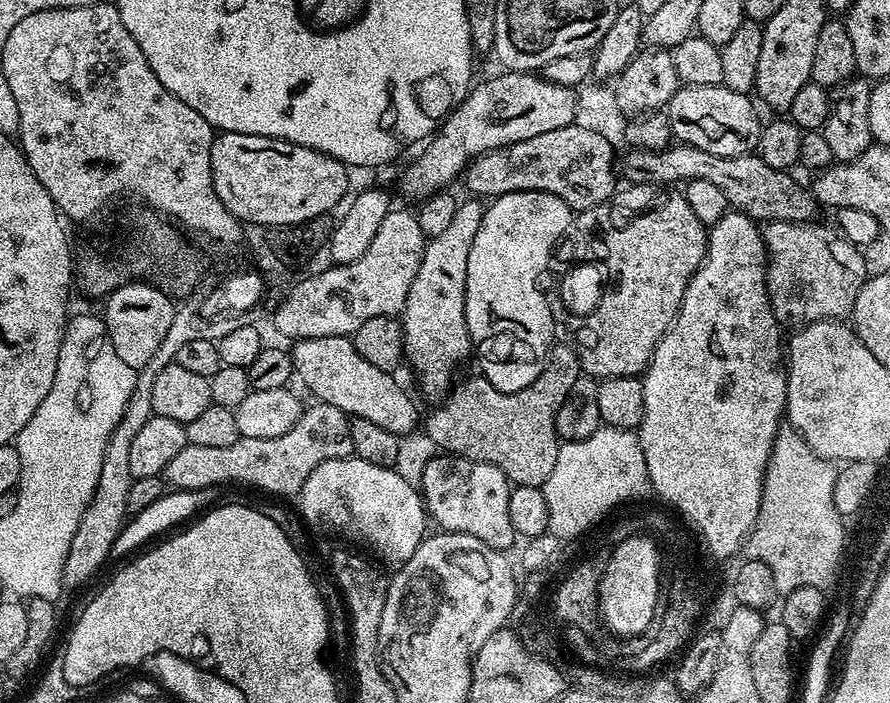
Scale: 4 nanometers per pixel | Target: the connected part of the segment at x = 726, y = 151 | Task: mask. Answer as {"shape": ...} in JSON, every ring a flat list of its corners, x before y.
{"shape":[[723,85,678,88,666,106,673,137,720,157,743,156,755,151,763,125,748,99,745,93,731,91]]}

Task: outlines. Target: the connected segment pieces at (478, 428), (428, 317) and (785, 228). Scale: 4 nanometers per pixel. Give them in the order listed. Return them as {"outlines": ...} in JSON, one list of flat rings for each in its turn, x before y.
{"outlines":[[[575,363,572,364,566,365,564,369,545,367,533,384,517,392,498,390,483,378,470,380,456,390,454,388,444,401,449,400,441,408,436,408,429,414,426,433,436,443,437,449,445,453,460,456,464,460,493,464,504,472,507,480,521,488,540,488,550,478,550,470,554,470,554,462,558,462,561,441,556,434,554,418,558,414,558,406,562,406,562,402,568,399,575,389,572,387,576,384,578,368]],[[476,198,461,201,449,228,425,245,418,274,400,314,403,331,403,353,426,370,422,388,430,396,445,395,449,389,450,368,461,354,471,353,471,336,465,322,465,280,468,277,469,250,485,214,483,203]],[[772,222,763,229,766,249,766,287,768,302,777,321,815,322,840,318,851,313,856,303,857,281,853,273,836,257,832,236,808,224]]]}

